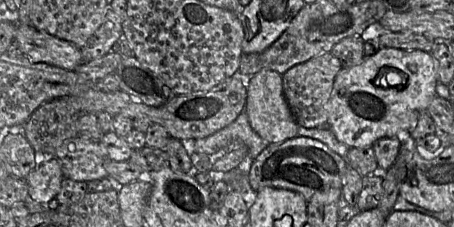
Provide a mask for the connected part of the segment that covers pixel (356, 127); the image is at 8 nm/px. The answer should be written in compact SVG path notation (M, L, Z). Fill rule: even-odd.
M381 48L375 55L365 57L352 67L342 68L337 74L328 103L327 126L337 140L349 148L368 148L384 137L410 135L419 115L427 112L430 101L437 96L437 83L437 63L431 53ZM384 70L399 71L404 75L405 83L401 87L376 84L377 77Z

